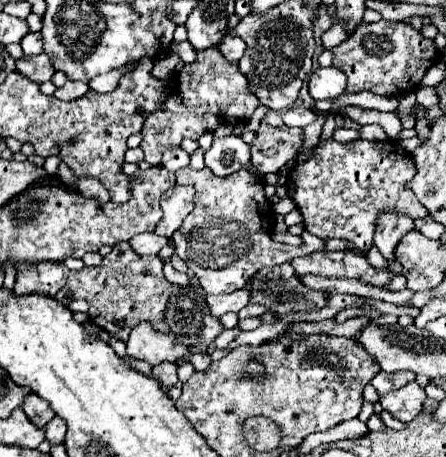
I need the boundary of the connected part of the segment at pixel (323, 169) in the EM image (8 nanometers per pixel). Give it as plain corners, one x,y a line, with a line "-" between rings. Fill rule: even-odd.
329,140
327,144
319,146
315,154
307,162
299,162
291,174
289,174
289,196
295,200
299,212
303,214
305,230
313,236
319,236
323,240
339,238
353,242
361,252
367,252
373,246
373,230
375,220
383,212
399,212
409,218
425,218
429,212
427,208
417,200
413,190
407,188
407,184
413,180
417,168
413,168
411,154
393,140
383,142
369,142
369,140
353,140
347,144
339,144
335,140

